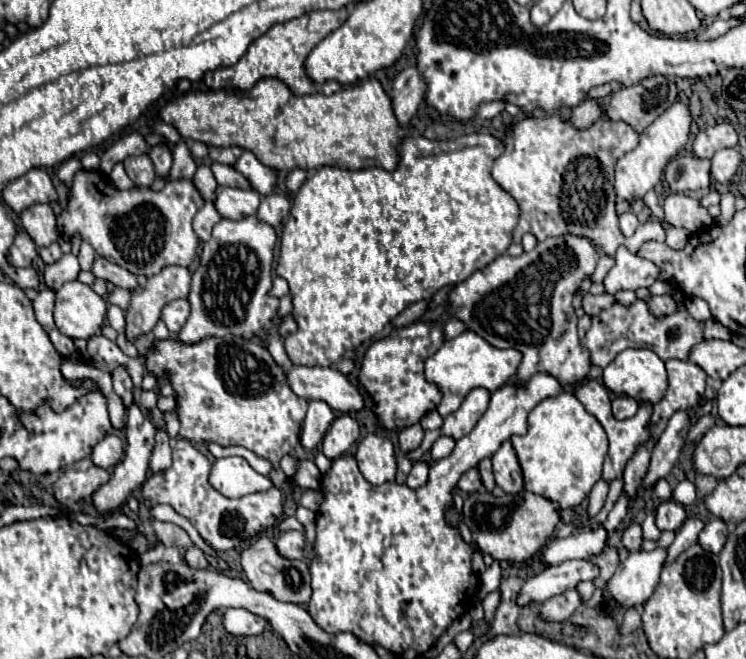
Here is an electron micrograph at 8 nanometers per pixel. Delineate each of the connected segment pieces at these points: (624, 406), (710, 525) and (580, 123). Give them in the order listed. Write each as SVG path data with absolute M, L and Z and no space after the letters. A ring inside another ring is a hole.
M617 396L613 400L613 414L617 420L625 420L631 418L635 414L635 402L627 396Z
M709 520L699 534L699 544L703 550L719 554L723 550L723 542L727 540L727 524L723 520Z
M585 98L579 106L573 108L571 112L571 124L575 128L589 128L595 120L599 120L603 116L601 106L597 104L597 100L593 98Z

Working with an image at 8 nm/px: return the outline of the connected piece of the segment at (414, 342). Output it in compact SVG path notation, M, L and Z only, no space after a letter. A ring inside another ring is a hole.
M413 322L409 326L393 328L387 338L381 338L367 348L359 368L359 384L372 401L379 426L387 430L405 428L417 424L429 410L437 408L443 394L439 386L427 382L423 364L439 346L443 346L443 342L441 322Z

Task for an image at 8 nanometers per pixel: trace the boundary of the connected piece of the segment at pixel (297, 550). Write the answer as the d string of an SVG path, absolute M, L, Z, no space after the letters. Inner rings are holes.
M287 530L285 534L281 534L275 542L279 554L283 554L283 558L290 560L303 559L303 552L306 545L306 537L303 532L297 530Z

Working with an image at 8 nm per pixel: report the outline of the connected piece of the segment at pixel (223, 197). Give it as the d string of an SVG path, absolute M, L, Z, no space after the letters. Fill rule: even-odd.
M217 186L215 208L223 218L241 220L249 214L255 214L259 208L261 196L255 190L239 190L231 186Z

